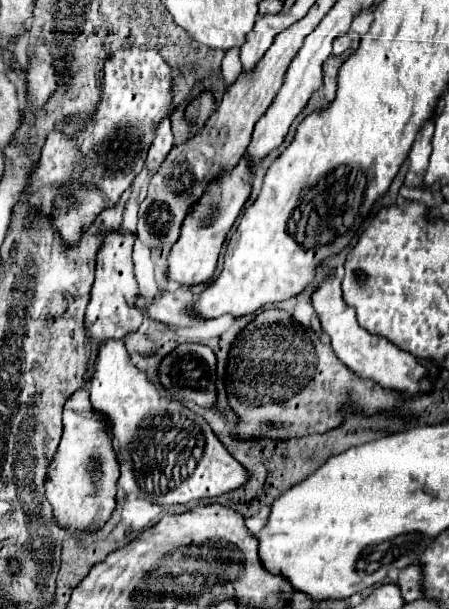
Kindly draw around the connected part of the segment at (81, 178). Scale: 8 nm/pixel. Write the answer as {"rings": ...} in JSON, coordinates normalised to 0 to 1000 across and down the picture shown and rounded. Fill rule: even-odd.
{"rings":[[[296,76],[252,85],[229,112],[225,164],[189,207],[163,223],[118,213],[96,236],[60,325],[69,365],[105,355],[131,391],[154,404],[171,404],[216,351],[238,338],[256,338],[318,279],[354,200],[381,194],[390,181],[381,167],[385,118],[350,82]]]}

